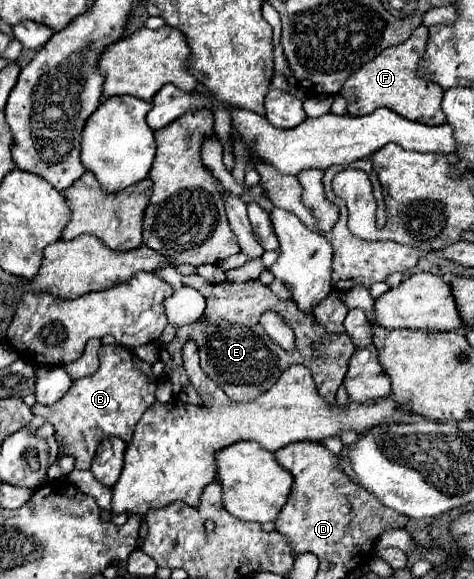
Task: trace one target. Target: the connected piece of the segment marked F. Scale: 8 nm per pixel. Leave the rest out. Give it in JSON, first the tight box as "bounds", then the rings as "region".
{"bounds":[339,25,445,125],"region":[[[419,25],[409,35],[407,41],[383,49],[375,59],[371,59],[359,71],[355,71],[339,91],[339,95],[347,99],[347,113],[369,115],[379,107],[387,107],[411,121],[419,121],[425,125],[443,125],[445,123],[445,115],[441,111],[443,89],[437,83],[417,77],[417,63],[423,57],[427,37],[429,37],[427,27]]]}

